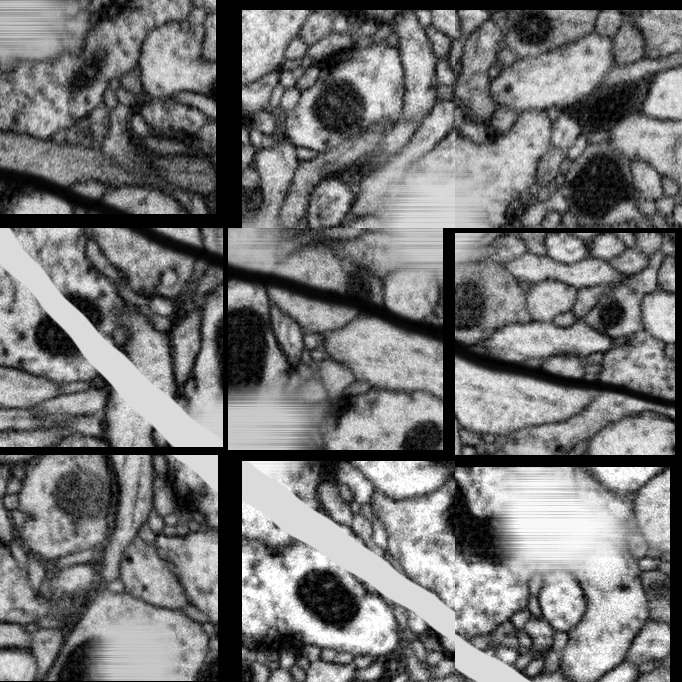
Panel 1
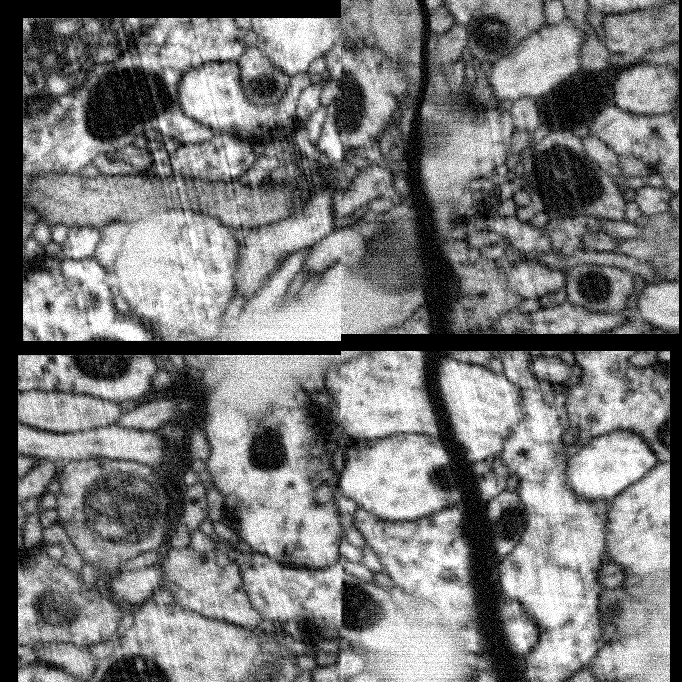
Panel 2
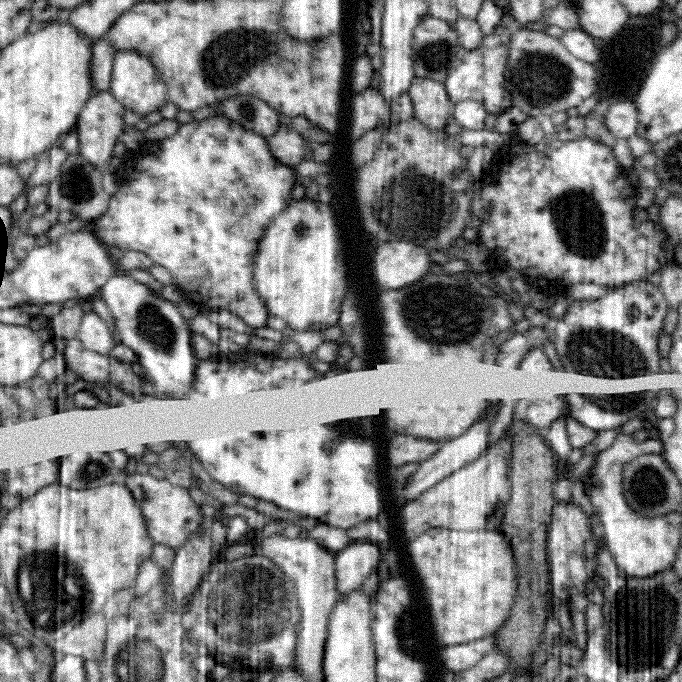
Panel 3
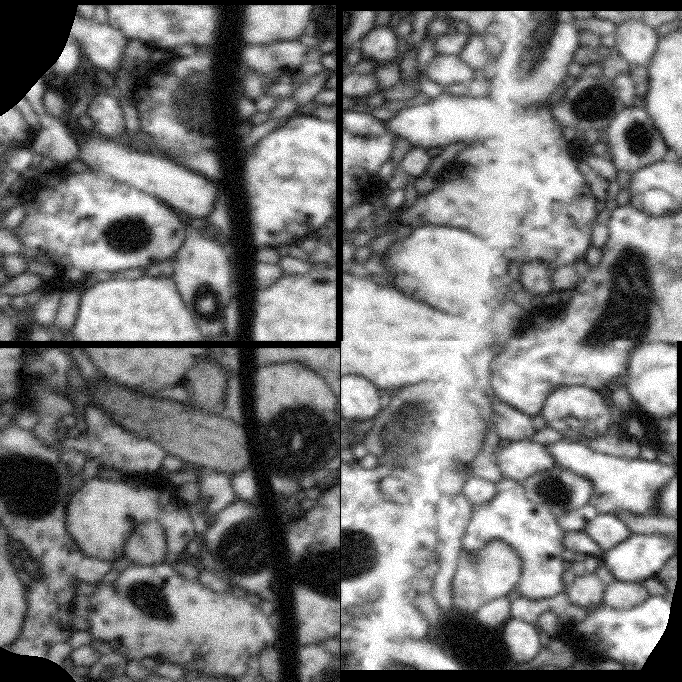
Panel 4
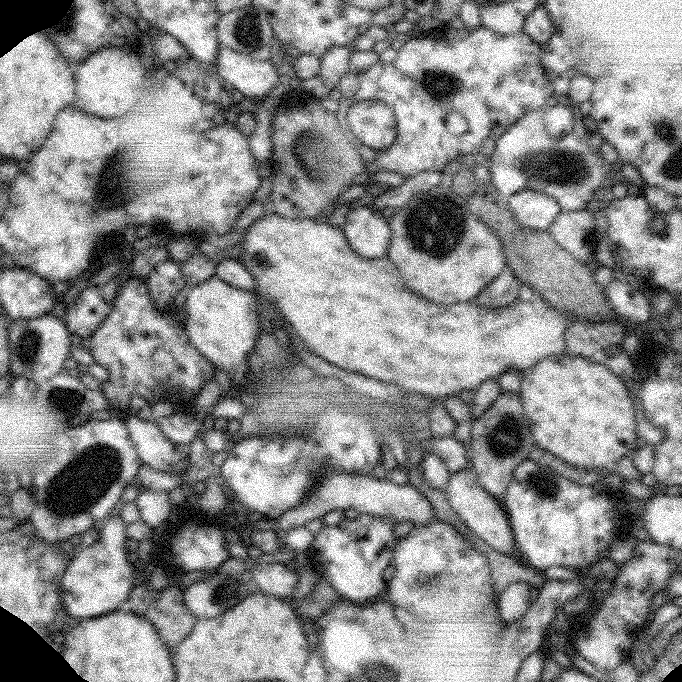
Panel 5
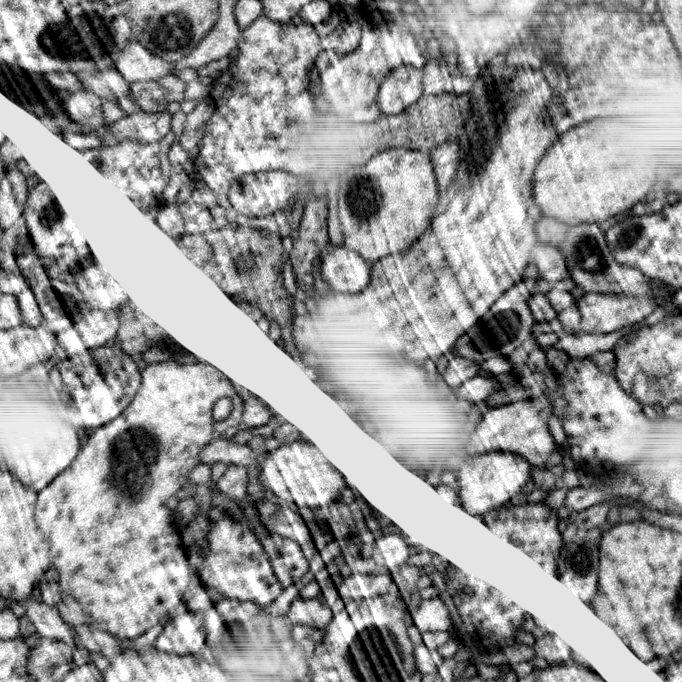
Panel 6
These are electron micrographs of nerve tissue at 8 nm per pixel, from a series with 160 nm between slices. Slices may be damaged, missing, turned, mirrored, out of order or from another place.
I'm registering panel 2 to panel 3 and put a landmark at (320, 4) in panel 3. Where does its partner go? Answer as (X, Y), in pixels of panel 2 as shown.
(624, 452)

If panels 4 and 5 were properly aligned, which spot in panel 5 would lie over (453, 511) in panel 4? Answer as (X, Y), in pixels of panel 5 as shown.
(341, 63)

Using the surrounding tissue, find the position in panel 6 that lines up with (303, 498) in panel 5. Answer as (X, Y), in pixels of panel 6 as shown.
(538, 450)

